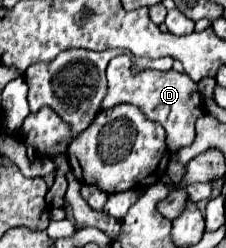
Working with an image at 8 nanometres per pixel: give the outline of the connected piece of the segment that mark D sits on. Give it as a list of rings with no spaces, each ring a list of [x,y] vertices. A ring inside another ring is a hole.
[[[117,56],[109,62],[106,69],[108,83],[107,96],[103,100],[103,108],[113,108],[121,102],[133,104],[143,110],[143,114],[159,122],[167,132],[167,146],[171,152],[189,146],[195,136],[195,120],[203,114],[203,100],[197,90],[197,84],[175,70],[169,72],[155,72],[155,70],[141,70],[133,74],[133,60],[129,56]]]

